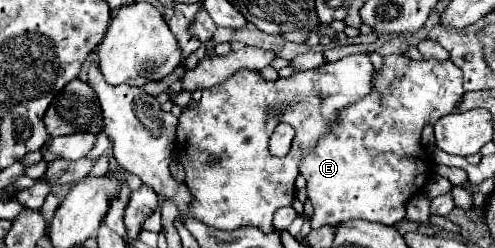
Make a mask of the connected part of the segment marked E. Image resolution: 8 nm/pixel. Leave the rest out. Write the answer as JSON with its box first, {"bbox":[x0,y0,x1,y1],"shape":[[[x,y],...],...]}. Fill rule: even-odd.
{"bbox":[299,55,463,225],"shape":[[[387,55],[385,69],[375,73],[375,89],[363,101],[345,109],[337,123],[331,127],[319,145],[307,153],[303,165],[299,167],[301,175],[307,179],[307,195],[313,203],[311,225],[329,225],[329,223],[345,223],[351,219],[377,221],[383,225],[397,225],[405,217],[407,201],[419,193],[431,179],[431,161],[427,151],[421,147],[421,131],[427,123],[435,123],[443,115],[449,115],[459,97],[463,97],[463,73],[461,69],[445,59],[445,61],[407,61],[403,55]]]}

